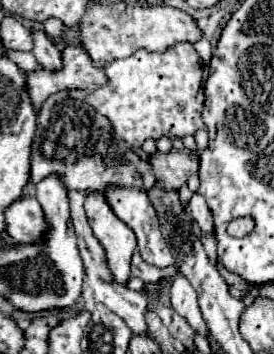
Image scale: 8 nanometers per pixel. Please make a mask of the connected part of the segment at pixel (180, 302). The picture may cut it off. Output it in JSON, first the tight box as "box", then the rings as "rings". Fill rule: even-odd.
{"box":[169,266,209,338],"rings":[[[177,266],[177,278],[173,278],[169,290],[171,290],[173,308],[183,318],[187,318],[187,322],[197,330],[197,334],[209,338],[209,328],[205,326],[201,310],[199,310],[199,304],[197,304],[197,292],[189,284],[189,280],[179,272],[179,266]]]}

